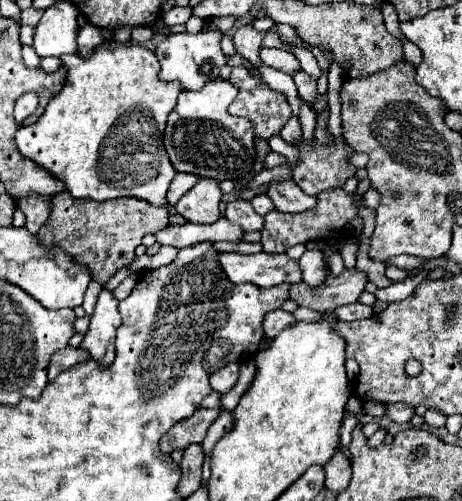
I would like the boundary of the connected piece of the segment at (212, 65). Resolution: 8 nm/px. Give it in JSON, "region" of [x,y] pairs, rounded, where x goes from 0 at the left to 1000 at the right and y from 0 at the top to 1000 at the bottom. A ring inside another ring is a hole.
{"region":[[[433,62],[424,70],[385,66],[351,78],[338,94],[338,114],[346,126],[346,162],[385,162],[398,182],[433,182],[450,162],[472,154],[476,138],[489,126],[489,114],[476,98],[476,78],[476,62]]]}

